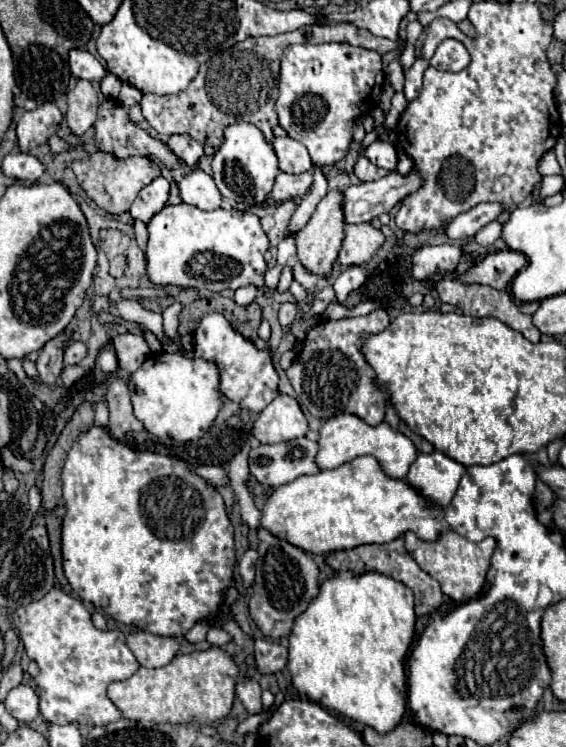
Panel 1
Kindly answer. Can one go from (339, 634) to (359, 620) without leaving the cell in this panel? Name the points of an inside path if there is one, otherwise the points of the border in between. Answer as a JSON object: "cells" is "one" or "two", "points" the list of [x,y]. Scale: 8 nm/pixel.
{"cells":"one","points":[[341,630]]}

